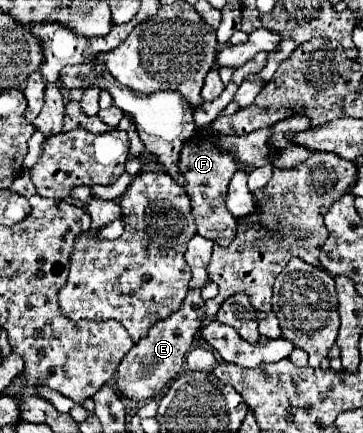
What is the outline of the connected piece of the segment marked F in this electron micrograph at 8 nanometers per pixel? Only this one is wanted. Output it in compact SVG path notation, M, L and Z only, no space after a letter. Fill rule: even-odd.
M196 130L192 140L188 140L188 144L184 144L184 148L182 148L180 174L186 178L184 188L192 202L192 214L194 214L194 220L198 226L198 234L220 246L230 244L234 240L236 228L238 228L236 218L228 212L228 208L224 204L228 182L236 170L238 170L238 164L236 164L234 156L230 152L218 148L216 140L212 138L212 130Z

